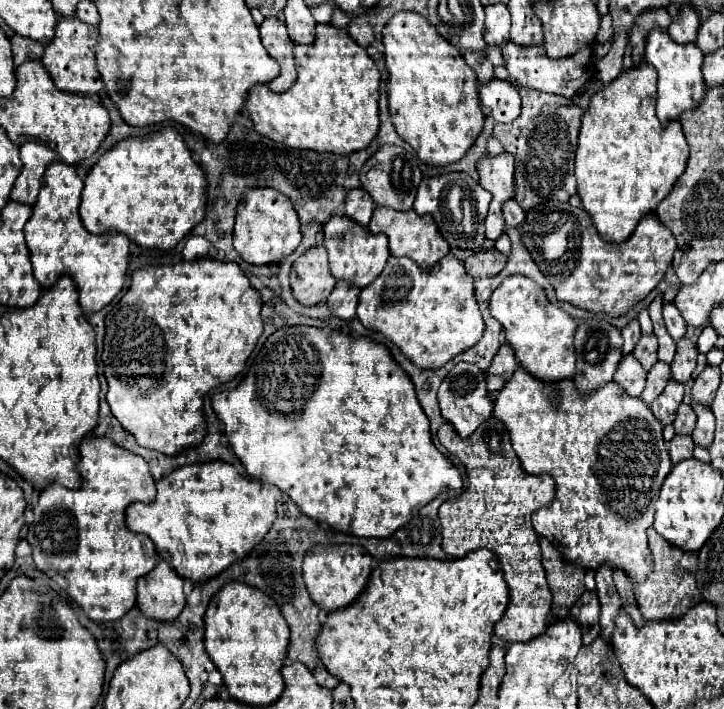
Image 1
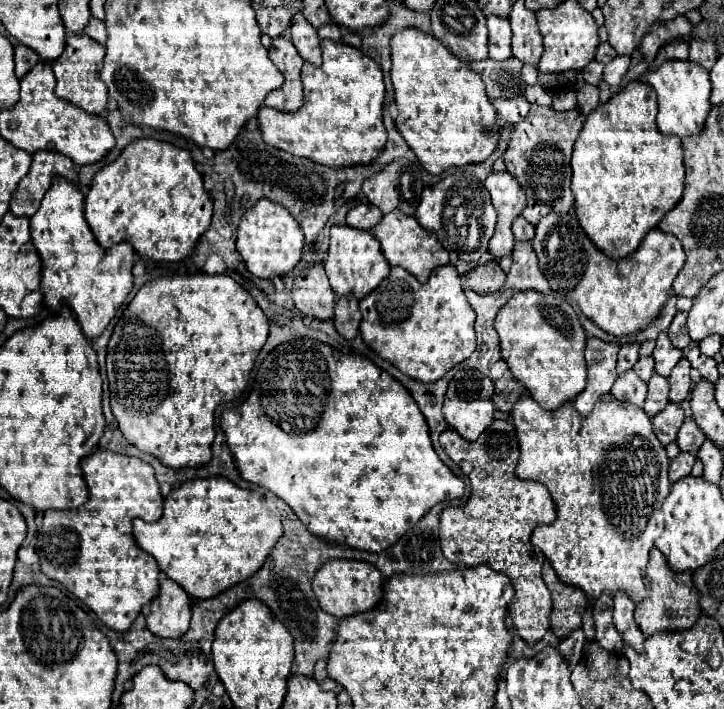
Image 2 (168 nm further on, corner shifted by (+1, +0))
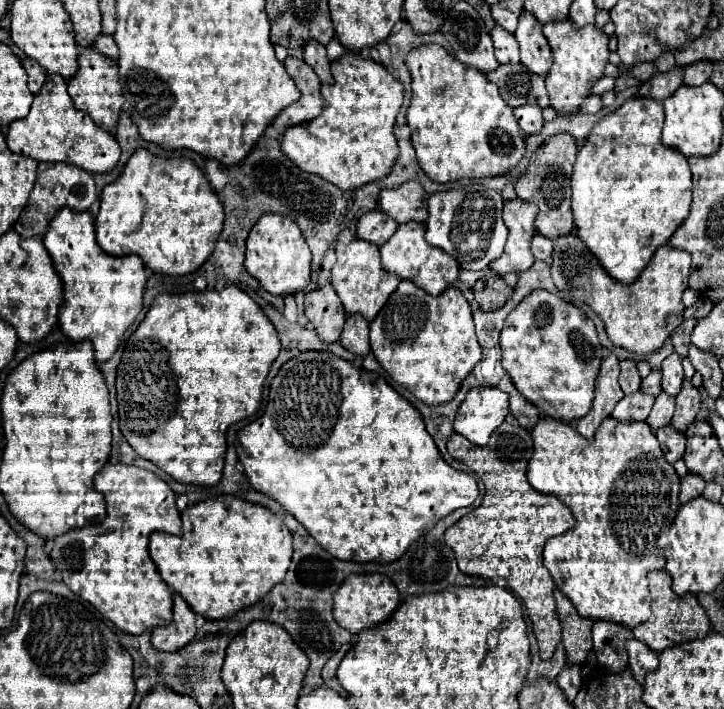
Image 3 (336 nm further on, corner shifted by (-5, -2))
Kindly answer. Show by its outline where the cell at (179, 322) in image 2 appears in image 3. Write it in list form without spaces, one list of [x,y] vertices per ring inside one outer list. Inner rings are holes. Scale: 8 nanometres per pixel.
[[[226,285],[222,291],[206,289],[202,293],[182,293],[182,295],[162,293],[158,295],[154,305],[146,313],[146,319],[142,321],[142,325],[128,339],[122,361],[118,365],[116,393],[118,393],[118,415],[120,415],[122,435],[142,459],[152,461],[162,471],[166,471],[170,477],[174,477],[178,483],[192,483],[192,485],[204,485],[204,487],[218,485],[218,481],[222,479],[222,467],[224,467],[224,455],[226,455],[226,431],[236,421],[242,421],[260,409],[264,383],[266,383],[266,377],[278,353],[280,353],[280,339],[278,339],[278,333],[274,331],[274,325],[270,323],[270,319],[266,319],[260,305],[250,295],[246,295],[234,285]]]

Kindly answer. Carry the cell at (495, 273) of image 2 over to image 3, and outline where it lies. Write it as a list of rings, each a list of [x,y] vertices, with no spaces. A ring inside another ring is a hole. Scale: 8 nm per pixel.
[[[496,275],[482,277],[472,291],[474,291],[474,299],[482,307],[480,311],[494,311],[512,297],[512,287],[508,287],[506,281]]]

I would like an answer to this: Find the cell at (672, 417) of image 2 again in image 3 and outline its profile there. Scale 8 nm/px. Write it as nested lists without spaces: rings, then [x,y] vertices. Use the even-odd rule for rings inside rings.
[[[662,427],[662,431],[656,431],[656,439],[662,447],[664,459],[668,463],[676,463],[678,459],[682,459],[684,455],[684,447],[686,447],[686,437],[678,435],[678,431],[674,431],[674,427]]]

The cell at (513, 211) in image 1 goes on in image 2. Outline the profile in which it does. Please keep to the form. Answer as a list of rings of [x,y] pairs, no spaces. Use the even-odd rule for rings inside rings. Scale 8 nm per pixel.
[[[518,215],[514,219],[514,223],[512,223],[512,233],[514,233],[514,237],[518,241],[530,241],[532,239],[532,233],[534,233],[534,225],[528,223],[528,221],[524,221],[522,215]]]

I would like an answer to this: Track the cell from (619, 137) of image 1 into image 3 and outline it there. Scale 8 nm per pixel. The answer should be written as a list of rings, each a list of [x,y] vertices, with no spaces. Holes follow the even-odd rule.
[[[628,99],[614,113],[604,115],[588,133],[586,143],[578,151],[572,185],[572,215],[576,225],[576,235],[598,259],[602,269],[610,273],[612,279],[620,283],[634,283],[640,273],[648,267],[652,255],[658,247],[666,245],[672,233],[688,217],[692,203],[692,173],[688,161],[662,147],[660,133],[664,125],[662,103],[652,99]]]

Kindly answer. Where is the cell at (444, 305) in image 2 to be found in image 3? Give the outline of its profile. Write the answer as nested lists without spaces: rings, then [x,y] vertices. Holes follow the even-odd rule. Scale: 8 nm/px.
[[[410,281],[400,283],[396,293],[370,323],[370,347],[388,375],[430,407],[452,401],[460,383],[482,359],[472,309],[462,291],[450,287],[450,291],[432,297]]]

